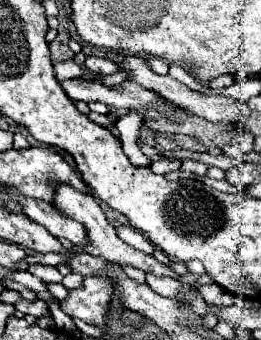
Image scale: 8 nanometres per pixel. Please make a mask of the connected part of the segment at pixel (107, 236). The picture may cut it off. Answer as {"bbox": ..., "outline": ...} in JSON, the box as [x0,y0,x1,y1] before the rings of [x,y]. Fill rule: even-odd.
{"bbox":[55,184,177,278],"outline":[[[59,184],[59,186],[57,186],[57,196],[55,196],[55,208],[57,208],[61,214],[65,214],[65,216],[69,216],[69,218],[73,218],[73,220],[77,220],[77,222],[83,222],[83,226],[87,228],[87,236],[89,236],[91,244],[89,244],[83,252],[93,254],[93,256],[103,256],[105,260],[115,262],[115,264],[131,264],[131,266],[137,266],[137,268],[141,268],[143,272],[155,272],[155,274],[159,274],[159,276],[171,276],[171,278],[177,276],[171,268],[167,268],[167,266],[163,266],[161,262],[157,262],[151,254],[139,252],[139,250],[135,250],[133,246],[125,244],[125,242],[117,236],[115,228],[107,222],[103,210],[99,208],[99,204],[95,202],[93,196],[81,194],[81,192],[77,192],[75,188],[71,188],[71,186]]]}

